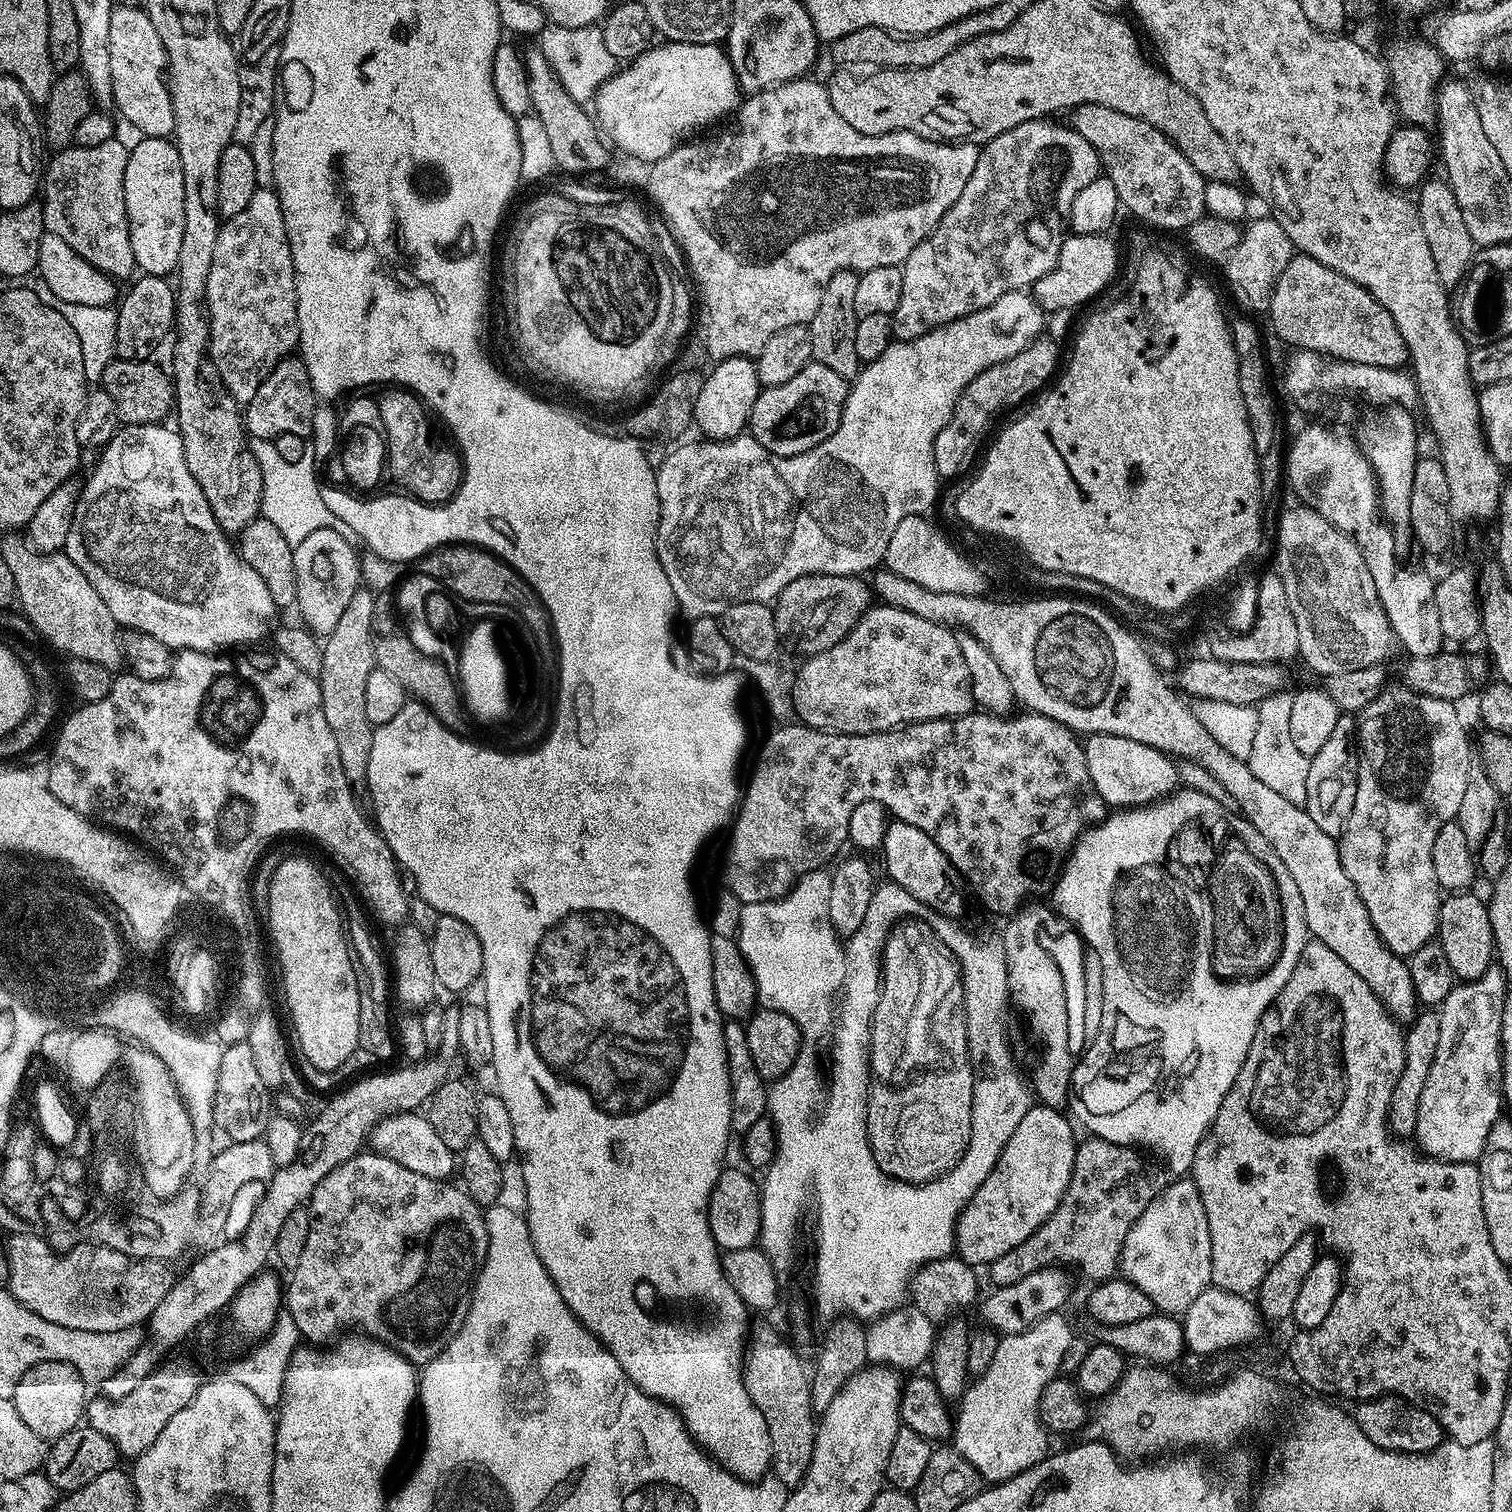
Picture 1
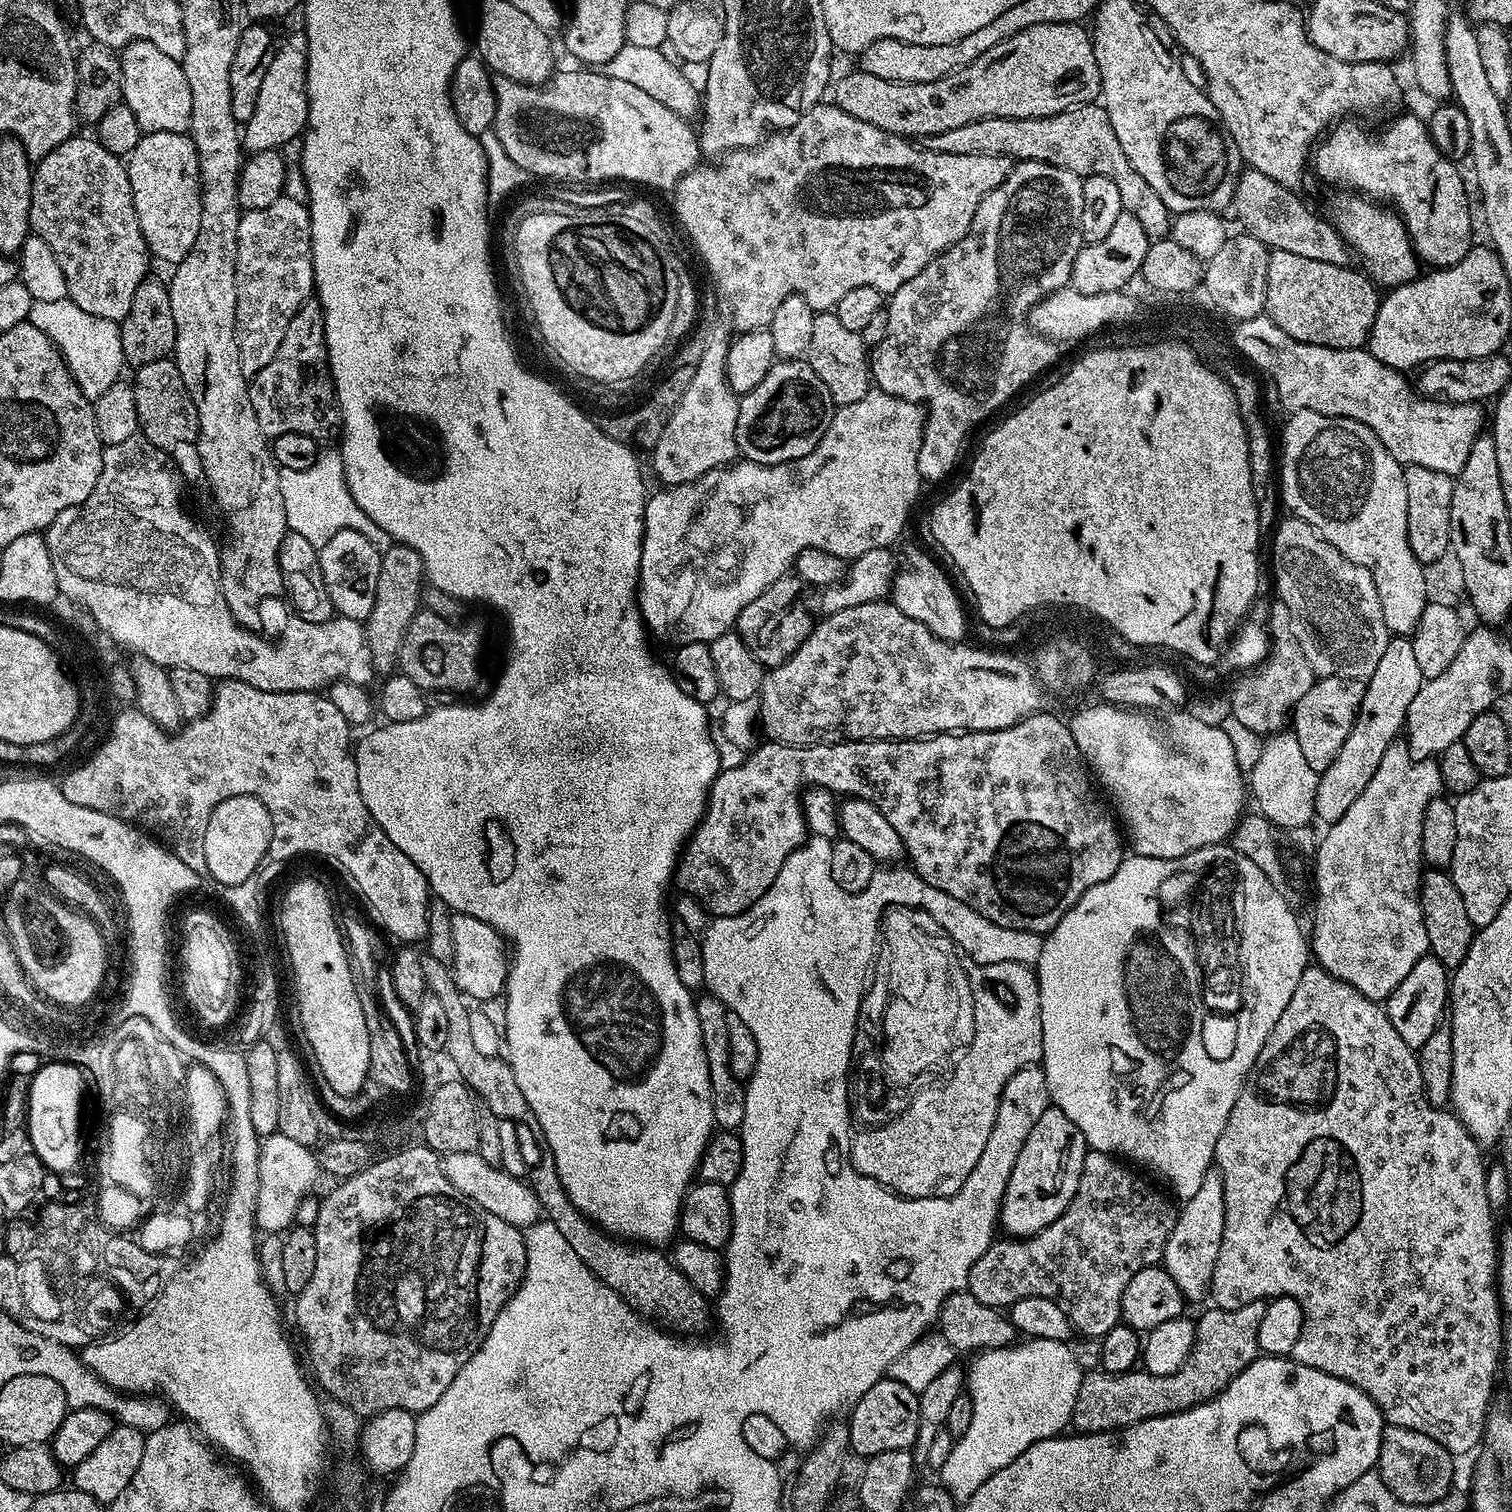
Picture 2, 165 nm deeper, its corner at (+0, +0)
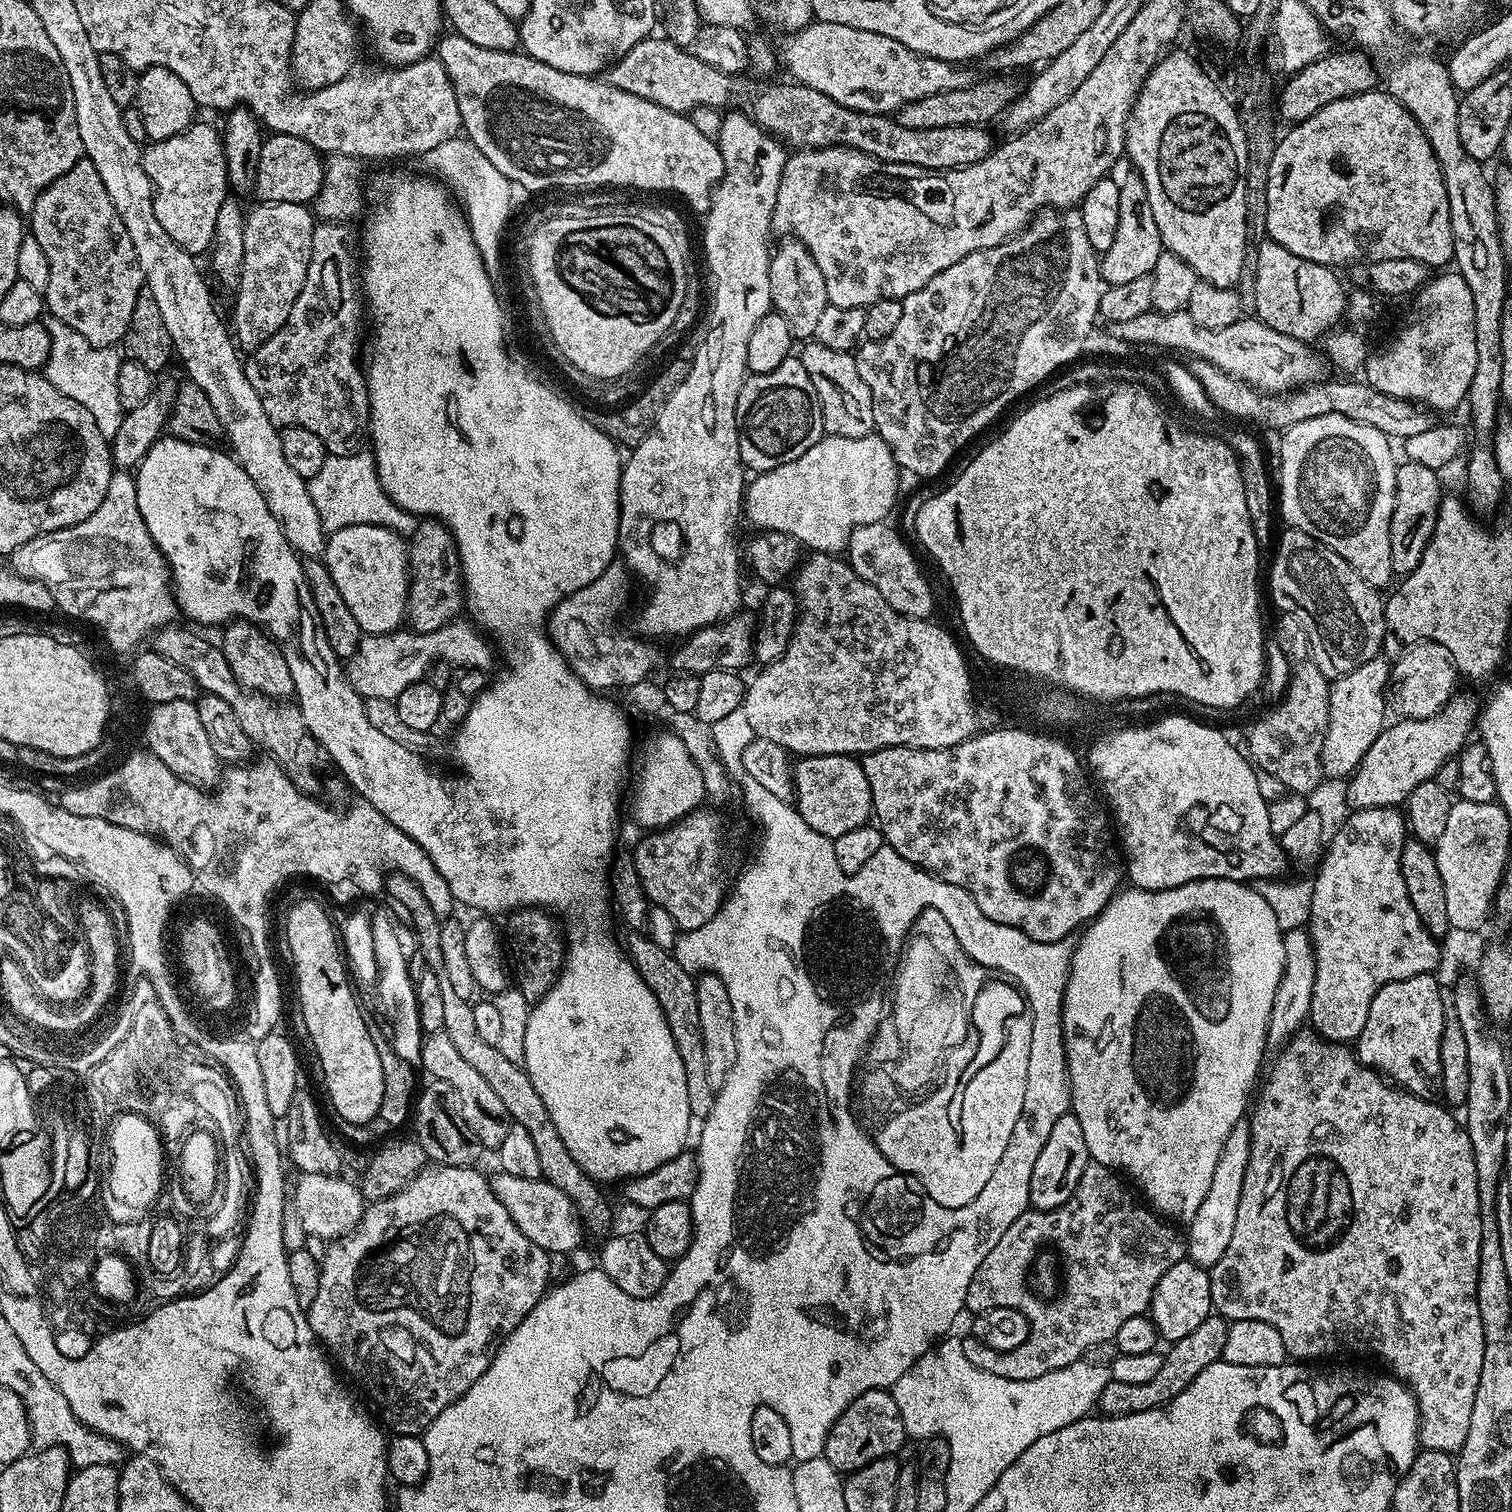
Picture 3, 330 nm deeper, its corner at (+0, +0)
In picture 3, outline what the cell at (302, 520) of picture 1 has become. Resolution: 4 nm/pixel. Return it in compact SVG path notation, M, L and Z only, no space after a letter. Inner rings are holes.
M361 450L354 456L330 454L326 462L322 462L322 470L308 481L308 489L310 498L314 498L318 518L322 518L322 526L329 533L346 526L382 526L386 530L394 530L394 534L410 538L416 529L417 516L402 510L402 506L386 494L376 473L376 460L371 451Z

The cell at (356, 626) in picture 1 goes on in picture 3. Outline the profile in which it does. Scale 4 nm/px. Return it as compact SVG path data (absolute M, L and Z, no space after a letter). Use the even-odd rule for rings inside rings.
M424 518L419 521L408 545L408 611L406 624L413 632L429 632L451 624L461 615L465 607L464 575L460 569L460 555L456 549L456 539L440 520Z

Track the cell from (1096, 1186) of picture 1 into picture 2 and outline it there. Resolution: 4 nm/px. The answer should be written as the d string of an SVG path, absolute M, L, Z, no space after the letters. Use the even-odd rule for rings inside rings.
M1089 1150L1084 1159L1078 1190L1066 1210L1050 1226L1033 1236L997 1239L974 1262L968 1275L966 1291L978 1302L997 1310L1004 1310L1022 1298L1037 1296L1066 1302L1070 1309L1073 1329L1084 1336L1102 1338L1115 1324L1121 1323L1122 1294L1130 1286L1130 1278L1138 1270L1159 1265L1164 1258L1166 1242L1176 1225L1178 1208L1156 1188L1151 1188L1131 1167L1125 1166L1115 1155Z

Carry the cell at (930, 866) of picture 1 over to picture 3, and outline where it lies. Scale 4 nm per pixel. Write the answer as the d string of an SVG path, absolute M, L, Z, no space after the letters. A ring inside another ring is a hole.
M805 756L792 769L794 807L800 817L818 834L837 840L850 830L873 819L872 795L868 775L856 756Z

